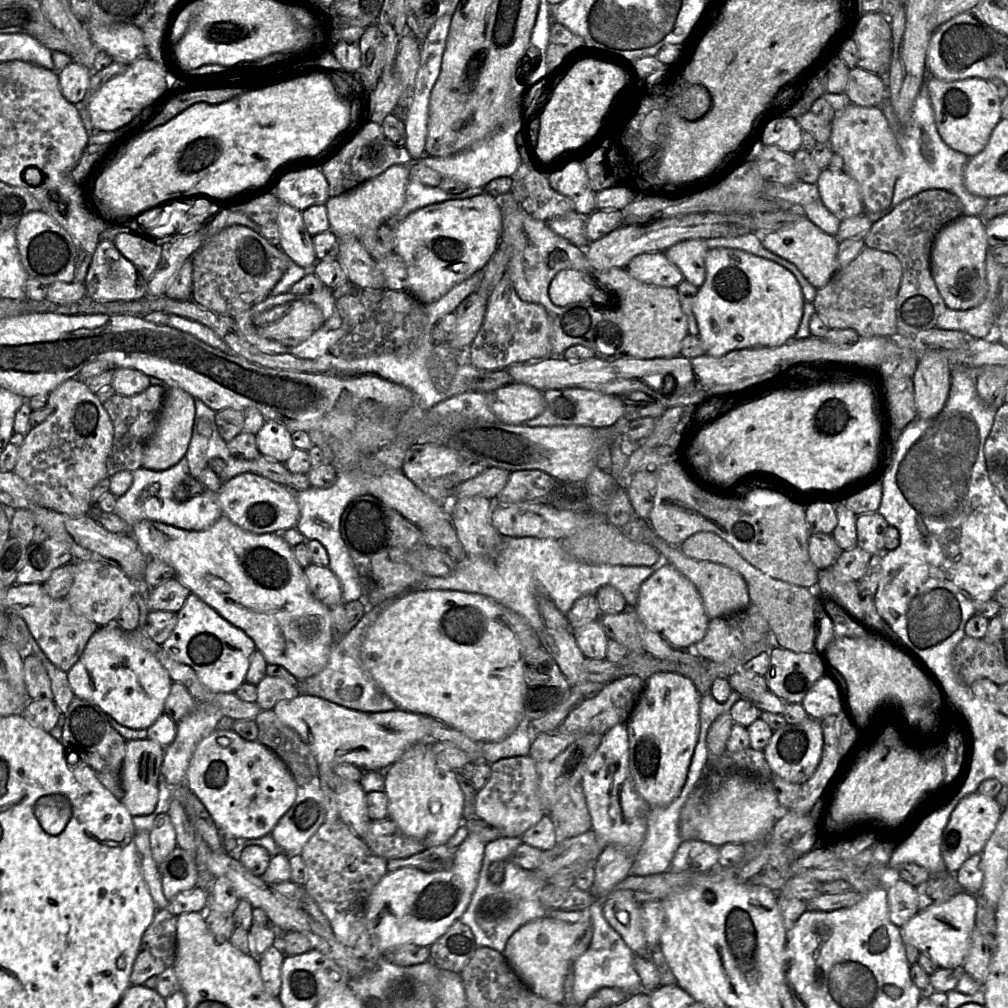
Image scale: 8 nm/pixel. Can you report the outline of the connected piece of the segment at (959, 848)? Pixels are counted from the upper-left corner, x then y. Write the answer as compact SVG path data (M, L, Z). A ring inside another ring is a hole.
M975 792L964 797L955 807L950 815L949 821L942 833L941 855L948 873L956 873L963 863L976 854L981 854L987 841L994 832L996 825L1001 817L1002 808L995 798Z

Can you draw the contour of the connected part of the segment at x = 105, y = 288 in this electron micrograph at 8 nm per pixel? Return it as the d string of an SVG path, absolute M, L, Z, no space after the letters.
M101 240L89 266L85 287L88 297L99 301L136 300L147 295L147 279L116 248L113 240Z

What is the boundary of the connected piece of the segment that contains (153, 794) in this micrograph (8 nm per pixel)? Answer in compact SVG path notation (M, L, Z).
M151 739L126 741L126 755L122 766L124 794L121 801L133 817L153 813L158 804L164 752L165 748Z

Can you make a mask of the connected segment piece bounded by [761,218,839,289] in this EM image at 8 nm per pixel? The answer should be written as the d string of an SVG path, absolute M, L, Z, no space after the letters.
M801 218L787 229L762 233L761 238L769 251L796 265L816 289L824 287L838 269L838 239L821 230L808 218Z

